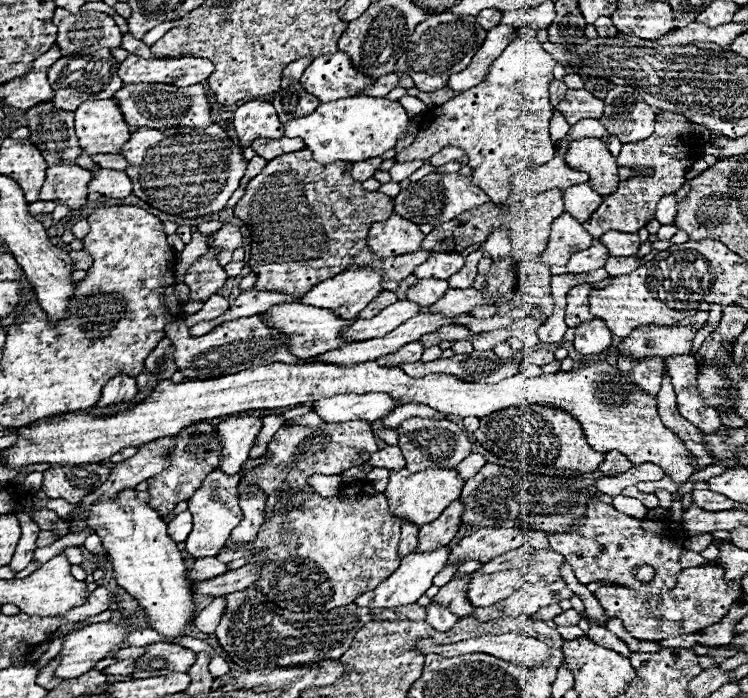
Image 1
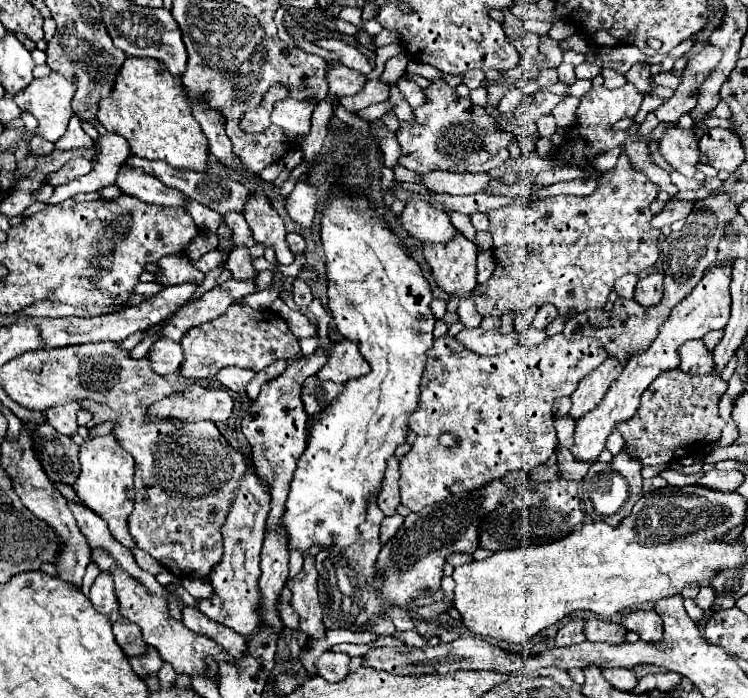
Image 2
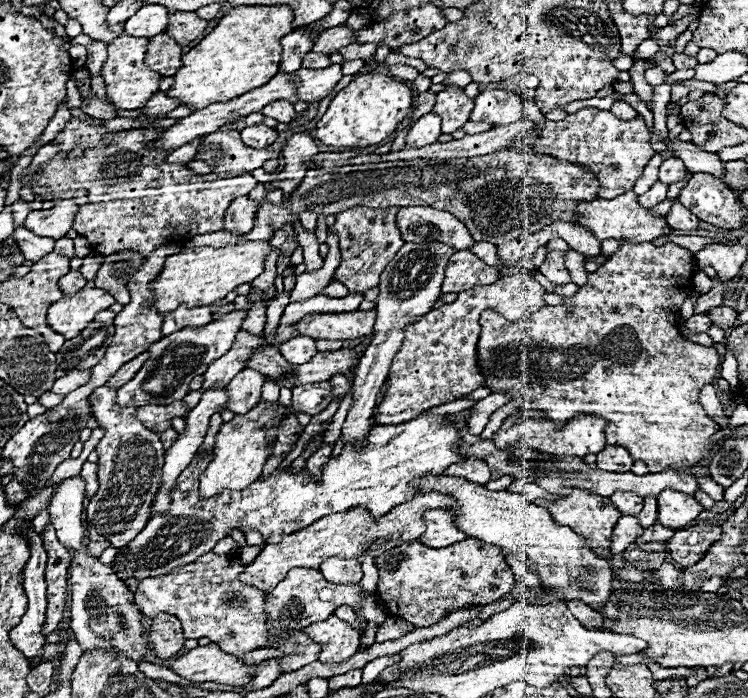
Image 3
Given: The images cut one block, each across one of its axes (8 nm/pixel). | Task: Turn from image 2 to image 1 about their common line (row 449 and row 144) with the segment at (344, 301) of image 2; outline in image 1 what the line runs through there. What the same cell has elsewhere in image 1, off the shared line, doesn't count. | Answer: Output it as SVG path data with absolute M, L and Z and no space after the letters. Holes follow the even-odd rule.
M352 96L320 104L312 114L286 122L284 134L288 138L304 138L304 144L312 150L314 160L326 166L336 160L360 162L382 156L392 150L400 138L404 138L408 120L408 112L398 102L372 96Z

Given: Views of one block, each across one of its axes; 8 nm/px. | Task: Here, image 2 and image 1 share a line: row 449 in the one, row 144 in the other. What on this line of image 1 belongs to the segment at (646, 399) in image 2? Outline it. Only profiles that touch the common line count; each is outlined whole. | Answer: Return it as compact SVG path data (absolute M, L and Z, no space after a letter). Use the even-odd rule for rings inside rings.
M660 110L656 116L656 128L654 134L648 140L630 142L624 144L618 154L618 166L636 166L636 168L652 168L650 176L632 176L630 180L620 181L618 190L614 194L608 194L604 198L604 204L590 216L590 220L584 222L584 228L594 236L600 238L600 234L608 230L618 232L638 232L644 228L650 220L654 220L656 204L664 194L674 194L686 184L686 168L690 168L698 158L702 158L702 146L704 140L700 140L696 134L692 134L690 120L682 114L674 114L668 110Z

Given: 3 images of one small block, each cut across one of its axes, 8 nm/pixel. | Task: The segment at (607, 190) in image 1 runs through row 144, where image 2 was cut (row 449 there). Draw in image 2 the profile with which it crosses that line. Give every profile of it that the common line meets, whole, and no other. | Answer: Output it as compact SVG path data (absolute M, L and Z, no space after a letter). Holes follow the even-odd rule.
M724 262L722 266L712 266L704 274L704 278L698 282L696 290L692 290L676 308L672 308L672 314L668 316L664 326L660 326L660 334L654 338L652 346L646 352L632 356L632 360L626 364L626 368L622 370L618 380L612 382L602 404L578 420L576 430L574 430L574 444L570 448L570 452L576 460L588 462L588 464L594 464L598 460L600 452L606 448L606 438L614 432L616 424L626 422L636 414L636 410L640 406L642 392L662 372L678 368L678 362L680 362L678 348L686 340L702 338L706 332L722 330L728 324L728 318L730 318L730 280L732 280L732 264L730 262Z

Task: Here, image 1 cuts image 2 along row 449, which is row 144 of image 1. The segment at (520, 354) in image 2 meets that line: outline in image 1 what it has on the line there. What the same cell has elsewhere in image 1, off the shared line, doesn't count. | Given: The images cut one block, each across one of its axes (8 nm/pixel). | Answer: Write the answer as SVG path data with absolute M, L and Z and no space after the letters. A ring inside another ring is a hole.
M516 38L494 60L478 86L422 116L416 140L396 154L396 162L428 162L440 148L460 146L470 158L476 186L480 186L494 204L504 204L512 192L512 176L528 166L548 162L556 152L556 144L548 132L552 118L548 86L554 80L554 66L556 62L544 52L536 38Z

